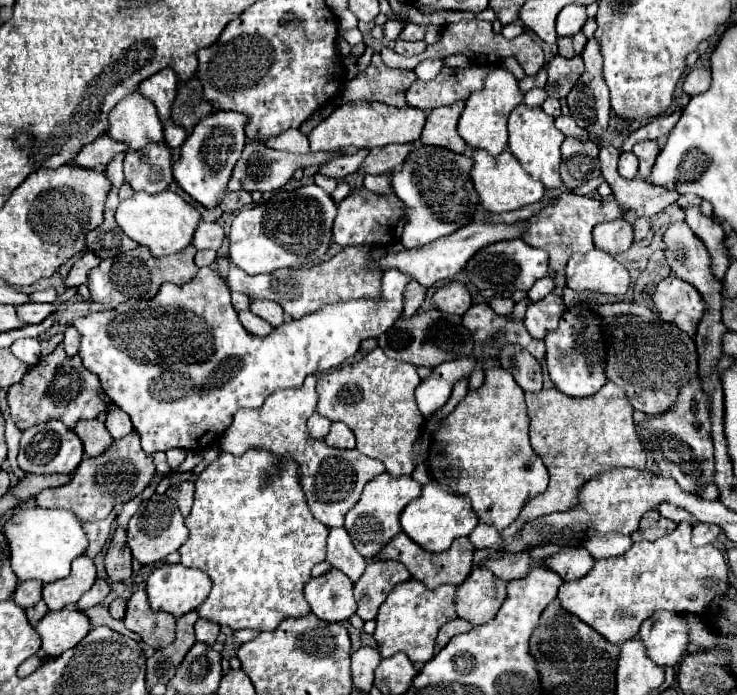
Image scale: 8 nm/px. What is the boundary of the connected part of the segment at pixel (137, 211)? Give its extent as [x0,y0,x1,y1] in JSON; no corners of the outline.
[115,190,201,256]

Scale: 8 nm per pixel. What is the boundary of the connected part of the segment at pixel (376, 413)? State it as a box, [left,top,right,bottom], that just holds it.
[317,346,425,476]

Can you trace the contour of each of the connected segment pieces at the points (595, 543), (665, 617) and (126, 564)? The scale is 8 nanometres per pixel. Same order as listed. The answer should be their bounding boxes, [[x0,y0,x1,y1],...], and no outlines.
[[583,534,631,558],[639,610,689,666],[105,526,131,582]]

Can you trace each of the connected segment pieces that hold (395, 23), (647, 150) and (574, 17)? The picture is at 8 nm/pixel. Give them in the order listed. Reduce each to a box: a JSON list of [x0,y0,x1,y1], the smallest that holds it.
[[385,18,403,40],[633,140,659,178],[557,6,587,38]]

